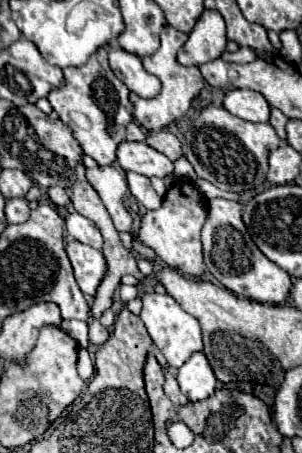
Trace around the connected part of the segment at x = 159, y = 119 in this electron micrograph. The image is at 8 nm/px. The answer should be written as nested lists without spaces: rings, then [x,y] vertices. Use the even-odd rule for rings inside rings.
[[[164,26],[162,32],[160,32],[160,48],[152,54],[152,56],[144,56],[142,62],[144,62],[144,70],[148,74],[154,74],[160,82],[162,82],[162,88],[160,88],[160,94],[154,96],[152,100],[144,100],[140,96],[136,96],[134,92],[130,94],[130,102],[134,106],[134,120],[144,126],[146,130],[162,130],[166,126],[170,126],[172,122],[178,122],[192,106],[192,100],[202,92],[202,88],[206,86],[206,80],[202,78],[198,66],[182,66],[178,60],[176,60],[176,54],[178,50],[184,46],[186,42],[186,34],[178,32],[176,28],[172,26]]]

